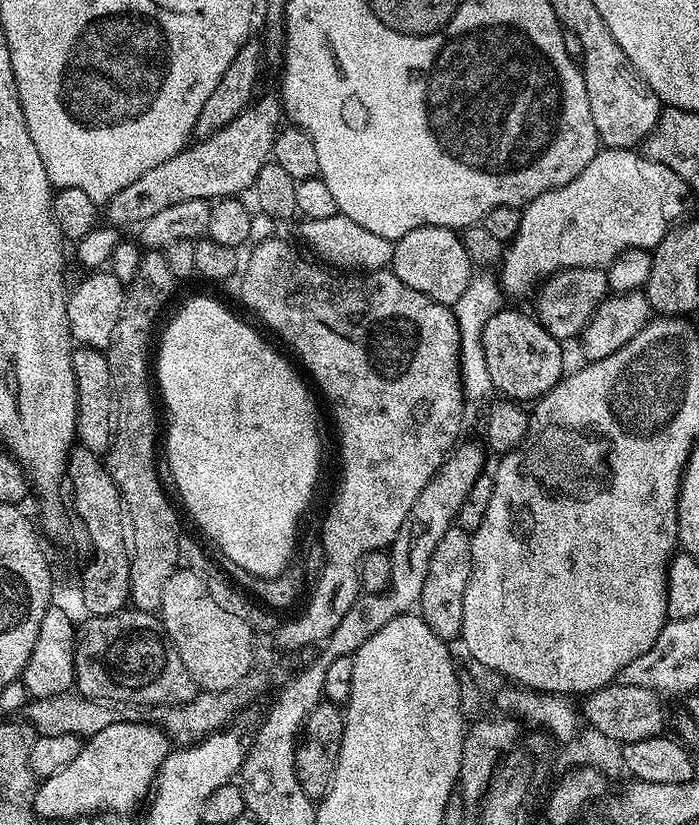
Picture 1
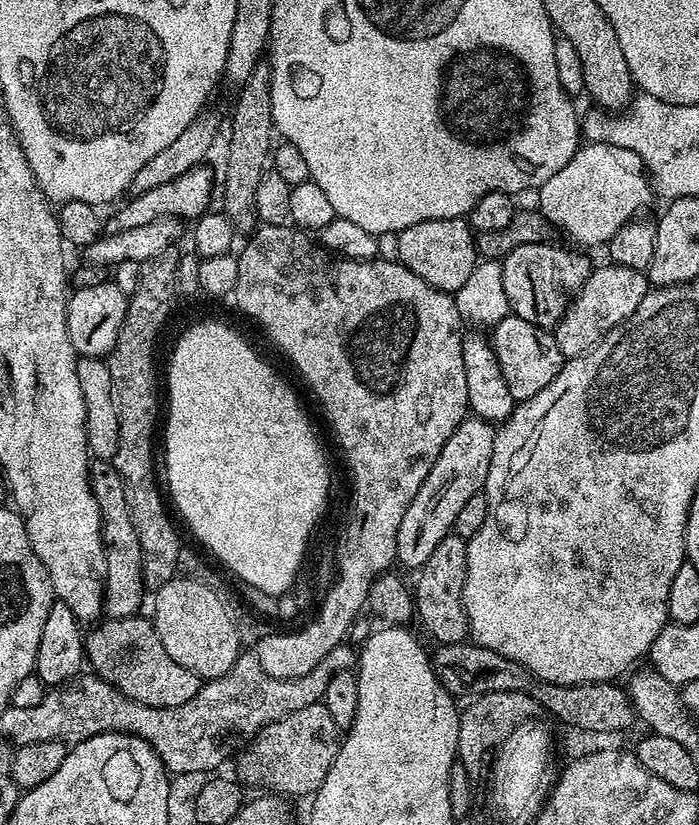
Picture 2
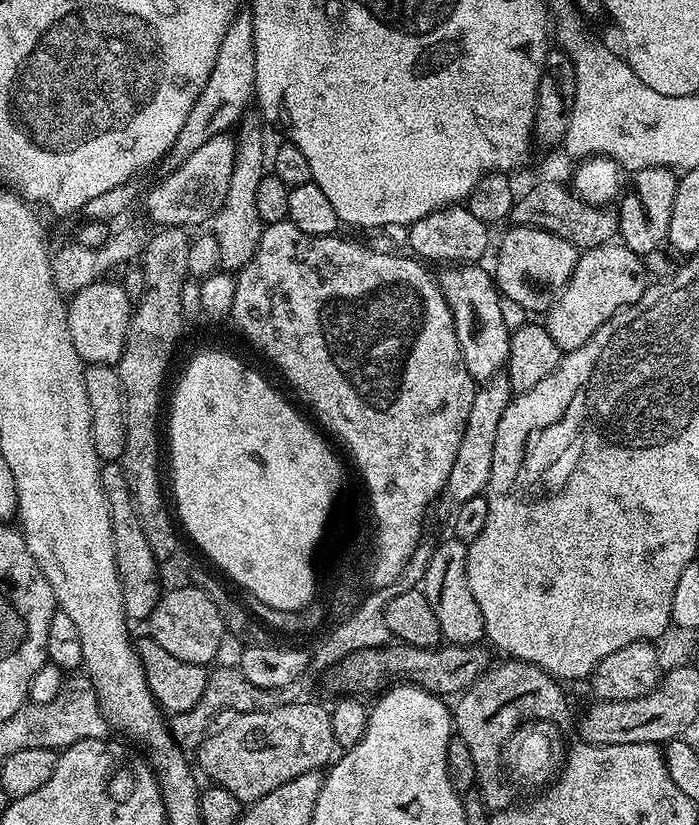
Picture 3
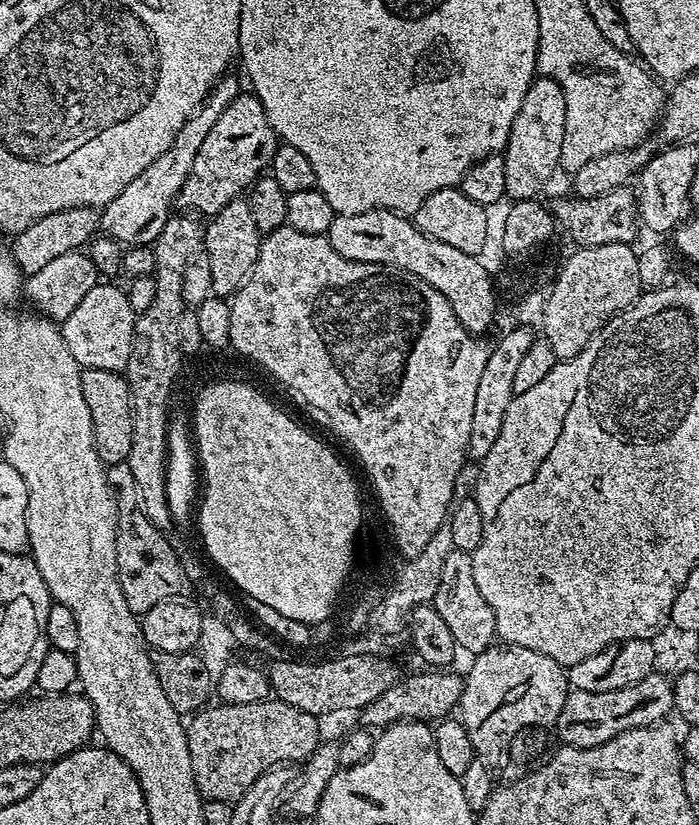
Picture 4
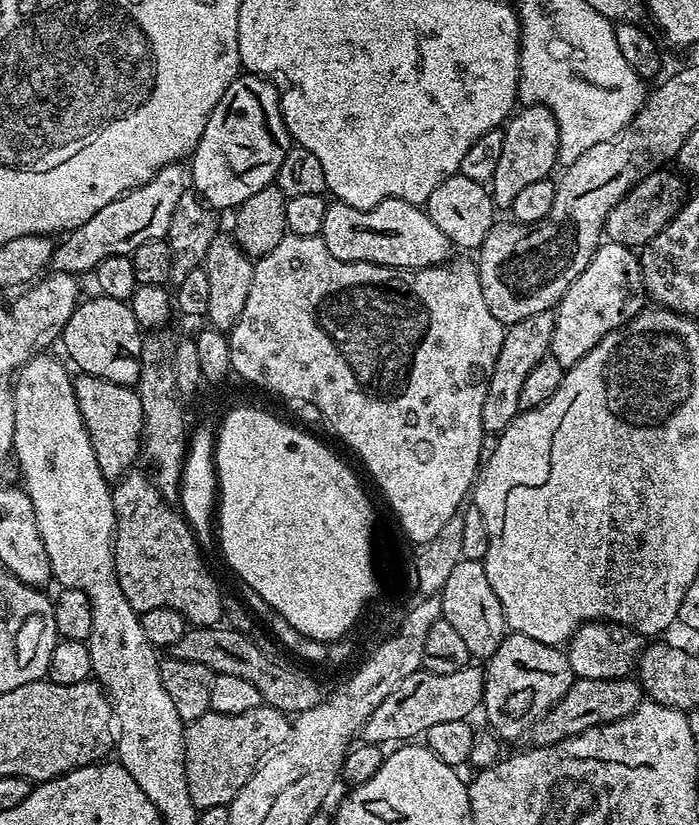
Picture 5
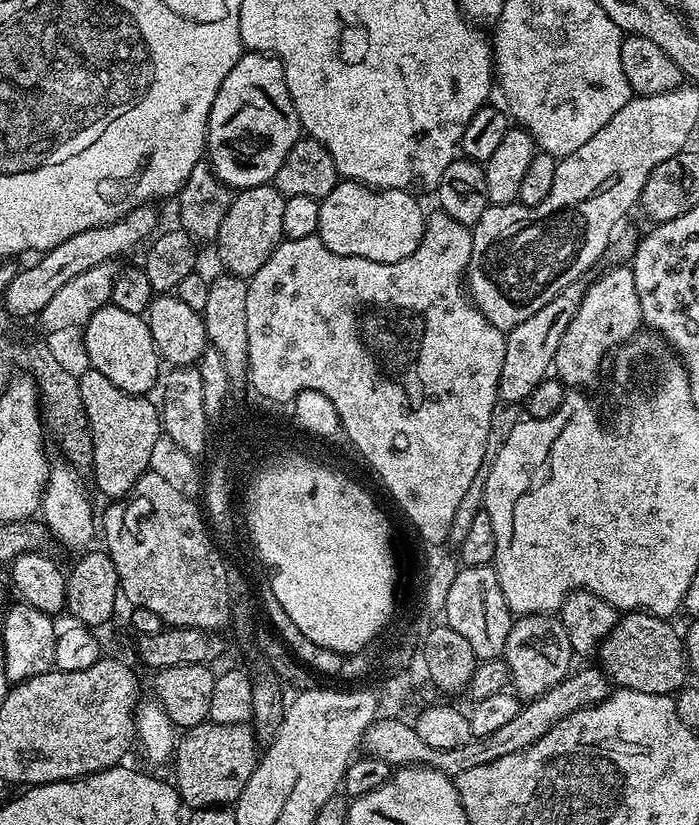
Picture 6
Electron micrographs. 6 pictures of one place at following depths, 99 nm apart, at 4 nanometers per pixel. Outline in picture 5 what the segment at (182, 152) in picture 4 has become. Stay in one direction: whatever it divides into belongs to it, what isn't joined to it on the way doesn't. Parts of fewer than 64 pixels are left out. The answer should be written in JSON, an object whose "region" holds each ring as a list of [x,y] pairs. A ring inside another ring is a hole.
{"region":[[[177,162],[158,170],[150,182],[132,188],[123,196],[114,196],[110,202],[106,202],[106,206],[102,206],[102,210],[89,214],[78,227],[61,239],[64,240],[61,244],[59,241],[55,245],[51,267],[57,272],[69,272],[80,278],[83,272],[95,273],[102,258],[127,256],[138,250],[142,242],[165,239],[170,230],[170,218],[174,218],[174,206],[178,206],[178,198],[182,198],[189,184],[185,165]]]}

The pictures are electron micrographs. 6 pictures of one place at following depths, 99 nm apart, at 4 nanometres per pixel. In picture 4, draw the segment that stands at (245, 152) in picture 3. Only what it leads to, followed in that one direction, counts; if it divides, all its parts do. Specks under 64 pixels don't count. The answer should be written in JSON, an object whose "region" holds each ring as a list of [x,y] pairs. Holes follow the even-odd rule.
{"region":[[[237,198],[207,221],[204,229],[203,251],[210,258],[213,296],[231,298],[247,282],[258,262],[262,234],[254,222],[252,205],[247,199]]]}

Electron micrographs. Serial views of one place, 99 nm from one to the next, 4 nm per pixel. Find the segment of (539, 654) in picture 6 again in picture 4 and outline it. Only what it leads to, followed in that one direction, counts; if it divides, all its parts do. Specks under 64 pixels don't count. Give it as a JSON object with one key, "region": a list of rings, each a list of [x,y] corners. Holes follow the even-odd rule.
{"region":[[[493,644],[484,652],[479,652],[473,657],[473,664],[468,672],[464,676],[464,688],[460,703],[458,705],[458,714],[462,724],[466,726],[467,734],[470,736],[471,745],[474,746],[477,755],[489,763],[489,765],[497,766],[514,766],[514,746],[516,742],[534,742],[534,740],[516,740],[520,736],[516,736],[516,732],[520,732],[520,728],[528,728],[528,724],[534,724],[534,735],[536,734],[536,728],[545,728],[547,731],[551,731],[555,727],[558,714],[561,713],[565,706],[565,700],[569,694],[568,687],[568,675],[564,666],[552,658],[545,655],[538,654],[537,651],[529,650],[525,647],[514,646],[513,644]]]}

